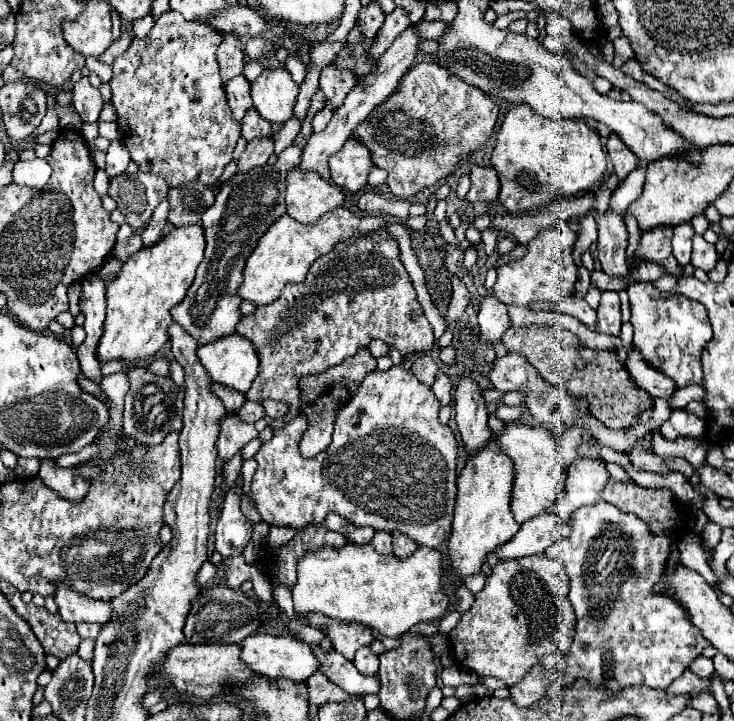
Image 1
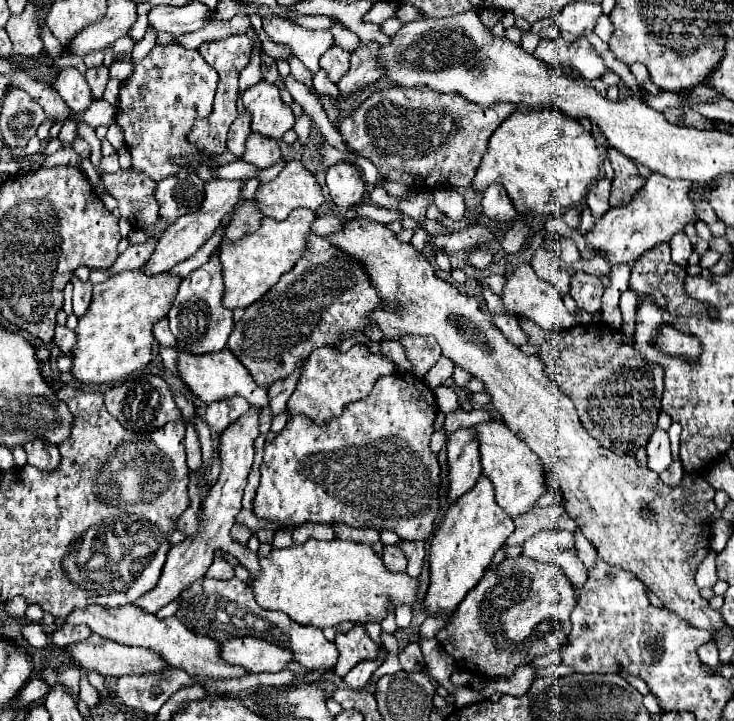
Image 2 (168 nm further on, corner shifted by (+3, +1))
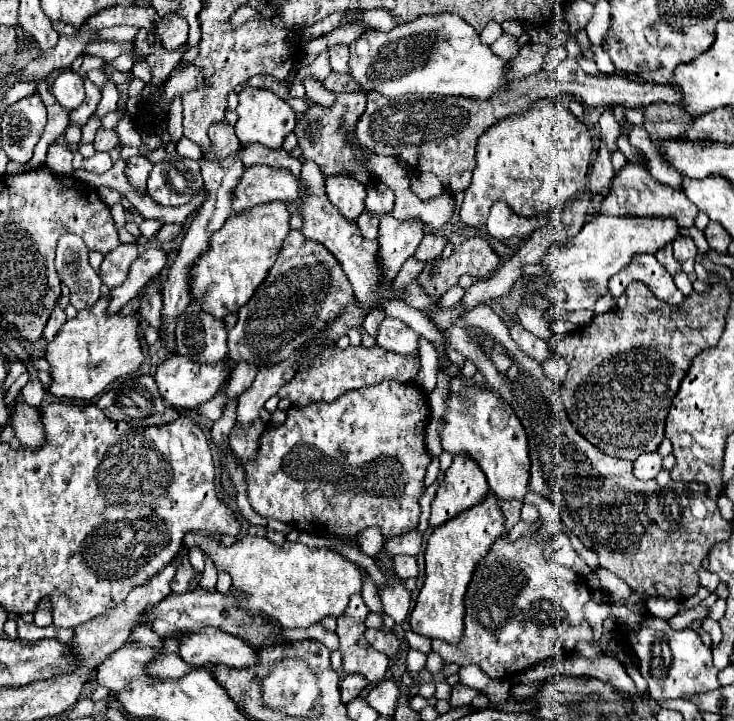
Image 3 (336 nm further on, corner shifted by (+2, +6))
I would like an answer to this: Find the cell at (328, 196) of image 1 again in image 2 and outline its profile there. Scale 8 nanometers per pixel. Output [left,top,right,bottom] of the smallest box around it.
[253,161,323,221]

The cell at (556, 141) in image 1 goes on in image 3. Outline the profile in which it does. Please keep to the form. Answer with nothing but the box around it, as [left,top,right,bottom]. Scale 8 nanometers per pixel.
[460,98,594,226]

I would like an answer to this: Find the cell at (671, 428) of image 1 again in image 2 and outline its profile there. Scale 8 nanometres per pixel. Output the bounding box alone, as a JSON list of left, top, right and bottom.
[645,429,673,473]

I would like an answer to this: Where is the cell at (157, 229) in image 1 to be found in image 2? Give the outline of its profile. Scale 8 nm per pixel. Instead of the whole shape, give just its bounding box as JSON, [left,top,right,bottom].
[111,239,155,275]

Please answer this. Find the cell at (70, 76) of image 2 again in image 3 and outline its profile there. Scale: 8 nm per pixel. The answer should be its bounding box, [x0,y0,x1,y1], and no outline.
[50,70,84,110]

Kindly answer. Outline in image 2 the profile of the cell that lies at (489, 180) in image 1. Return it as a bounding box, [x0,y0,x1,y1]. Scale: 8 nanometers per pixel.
[481,183,517,223]

